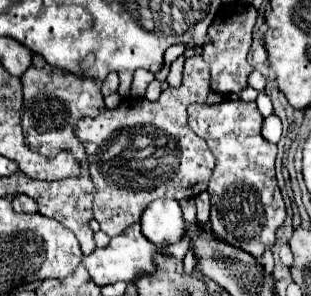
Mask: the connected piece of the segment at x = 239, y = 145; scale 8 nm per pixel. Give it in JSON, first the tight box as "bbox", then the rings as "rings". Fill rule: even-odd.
{"bbox":[188,101,286,257],"rings":[[[222,101],[216,105],[198,105],[192,103],[188,107],[188,123],[194,129],[196,135],[200,135],[210,151],[216,157],[216,169],[214,175],[208,183],[208,193],[210,193],[210,227],[216,239],[230,243],[242,251],[248,251],[254,257],[262,257],[266,249],[270,249],[276,241],[276,229],[284,223],[286,219],[286,209],[284,209],[284,199],[280,195],[280,187],[274,175],[274,159],[276,159],[276,145],[268,143],[260,135],[264,117],[258,113],[256,103],[246,103],[246,101]]]}

